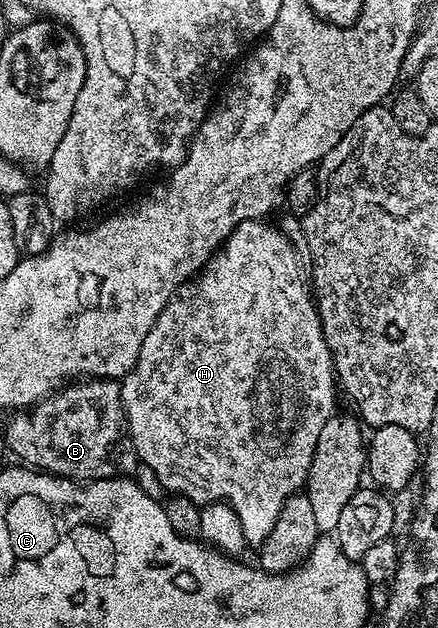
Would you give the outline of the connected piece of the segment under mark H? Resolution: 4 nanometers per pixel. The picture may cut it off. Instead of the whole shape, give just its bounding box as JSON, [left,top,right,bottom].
[121,220,336,546]

